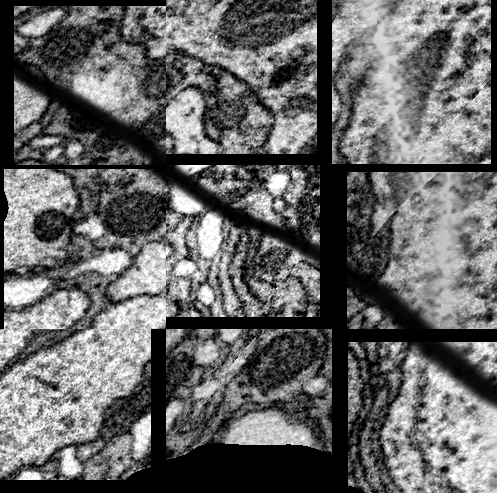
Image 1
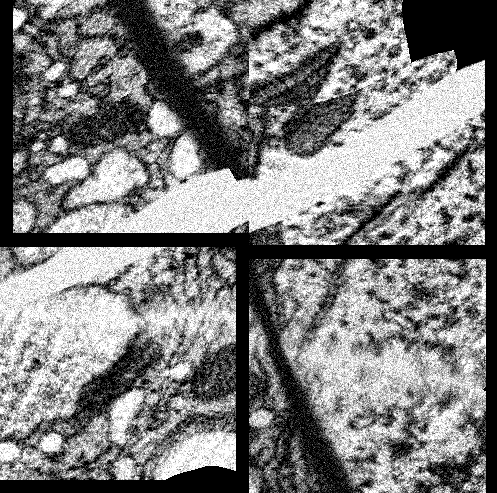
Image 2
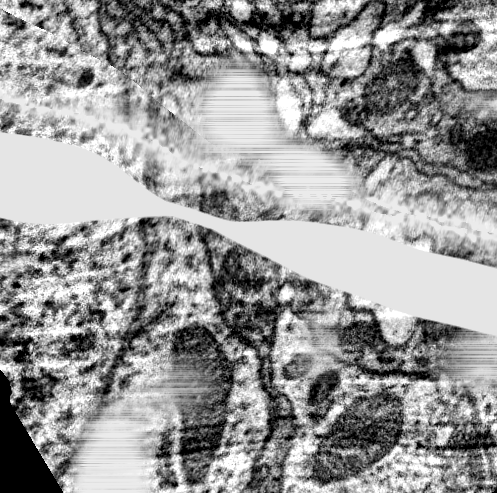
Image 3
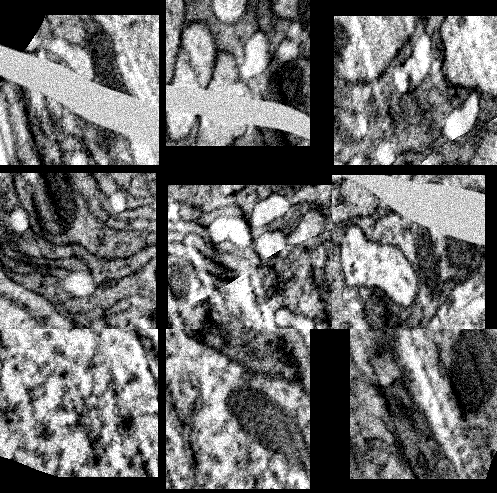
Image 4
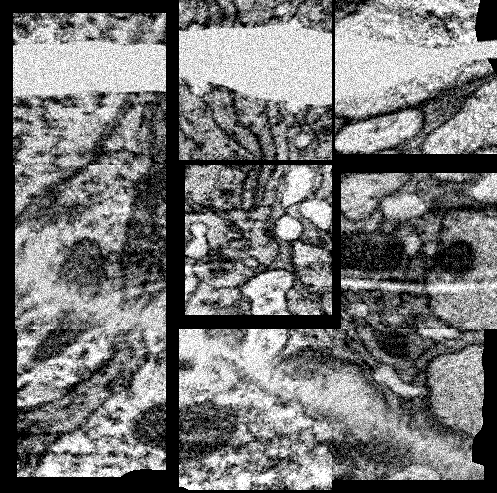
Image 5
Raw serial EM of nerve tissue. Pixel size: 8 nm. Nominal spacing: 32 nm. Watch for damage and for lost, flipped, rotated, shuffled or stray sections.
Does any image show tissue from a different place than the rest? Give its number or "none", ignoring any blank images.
none

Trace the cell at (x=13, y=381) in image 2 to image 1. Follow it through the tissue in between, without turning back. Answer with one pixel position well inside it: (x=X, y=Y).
(x=56, y=399)

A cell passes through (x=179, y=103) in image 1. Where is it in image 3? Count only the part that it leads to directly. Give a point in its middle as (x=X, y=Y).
(x=394, y=322)

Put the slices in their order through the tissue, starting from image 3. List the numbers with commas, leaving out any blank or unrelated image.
3, 1, 5, 2, 4

